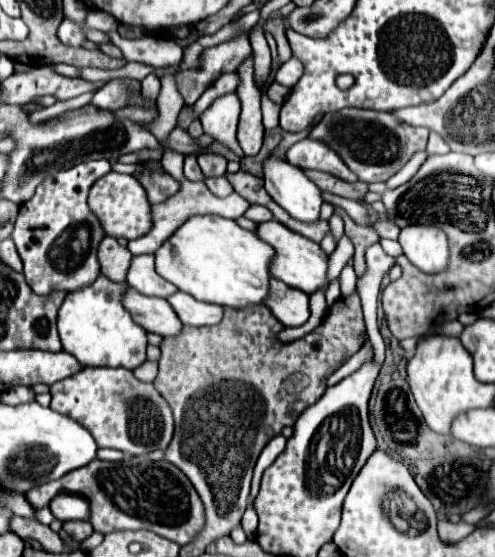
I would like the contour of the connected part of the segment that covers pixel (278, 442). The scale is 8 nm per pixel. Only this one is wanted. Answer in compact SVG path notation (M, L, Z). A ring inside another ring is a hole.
M279 434L279 436L271 438L269 444L265 446L265 450L261 452L261 458L259 458L257 464L255 464L255 474L253 474L253 484L251 484L251 498L255 498L257 492L259 492L259 482L261 482L263 470L265 470L267 466L271 466L271 462L285 450L285 446L287 446L287 438Z

